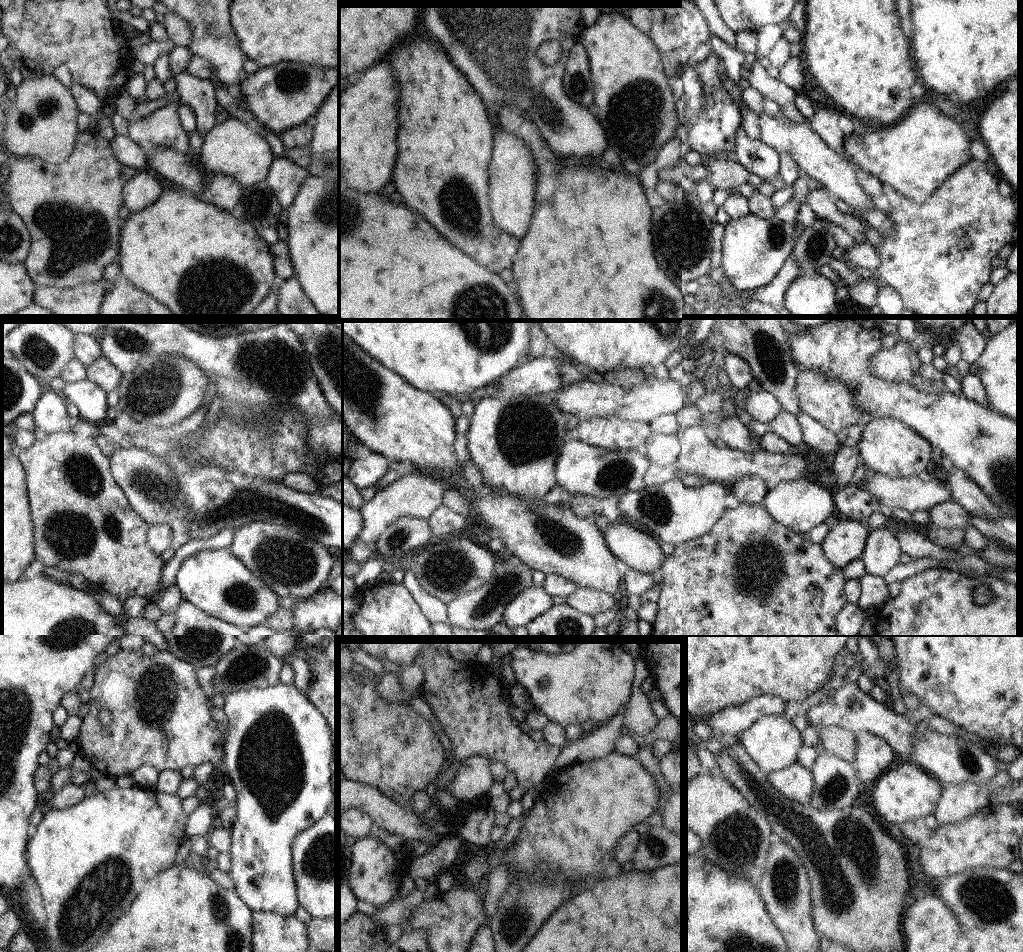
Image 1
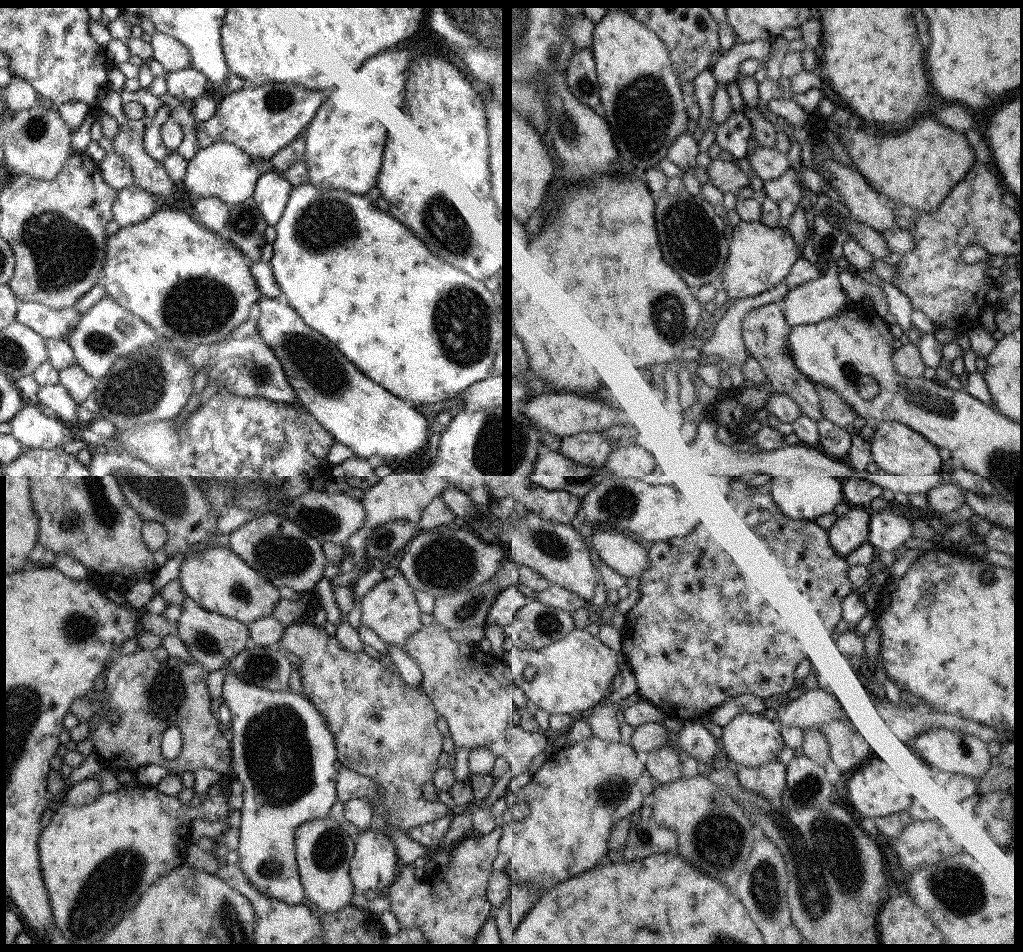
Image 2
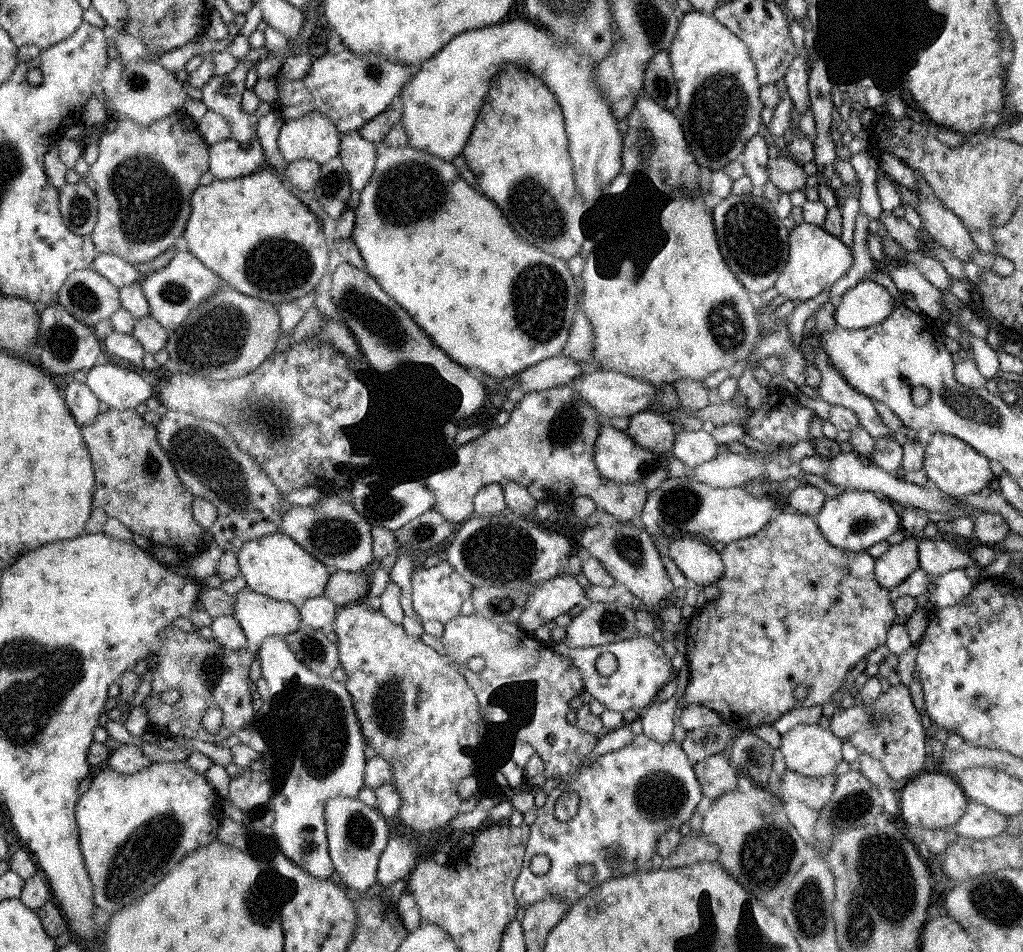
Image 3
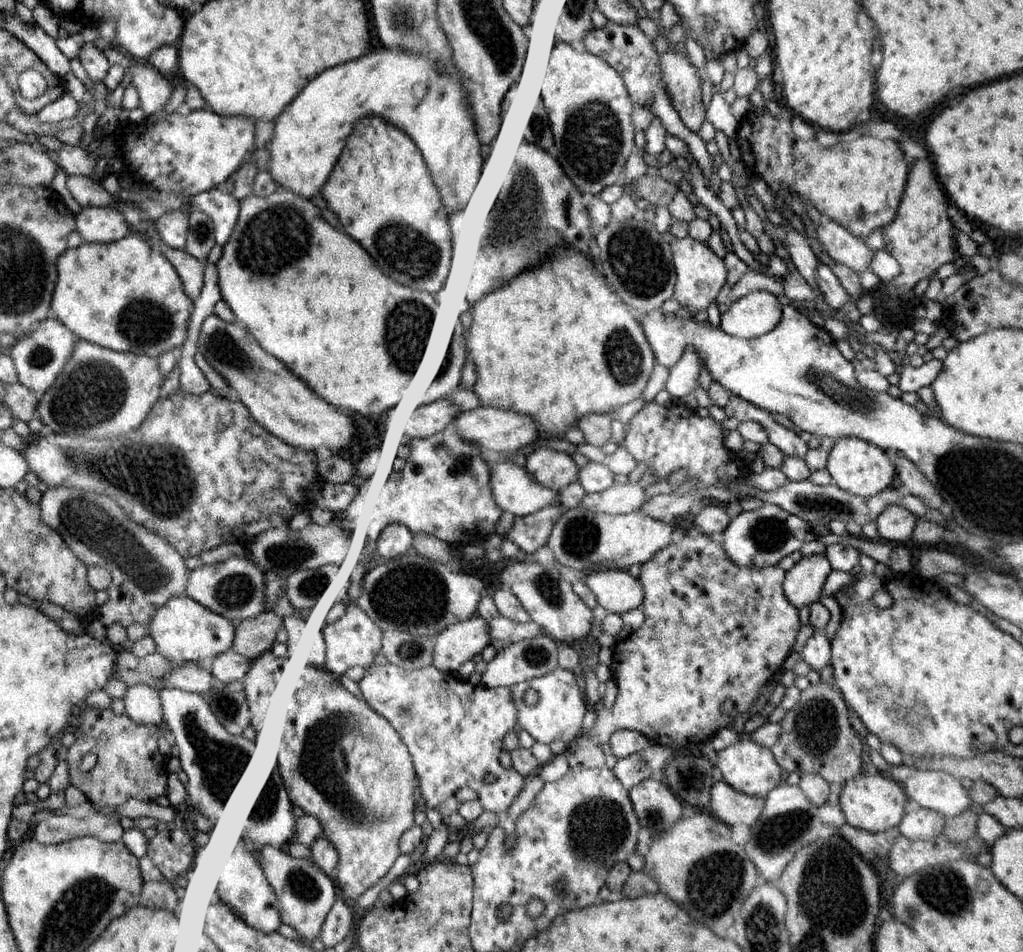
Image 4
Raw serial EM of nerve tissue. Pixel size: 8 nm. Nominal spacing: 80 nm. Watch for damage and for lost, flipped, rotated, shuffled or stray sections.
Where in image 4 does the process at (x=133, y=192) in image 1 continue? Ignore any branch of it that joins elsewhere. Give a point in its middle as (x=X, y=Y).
(x=104, y=225)

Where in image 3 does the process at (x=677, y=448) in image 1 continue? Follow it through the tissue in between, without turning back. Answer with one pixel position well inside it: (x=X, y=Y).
(x=694, y=449)

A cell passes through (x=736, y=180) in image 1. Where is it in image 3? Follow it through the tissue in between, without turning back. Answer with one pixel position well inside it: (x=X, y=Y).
(x=787, y=175)

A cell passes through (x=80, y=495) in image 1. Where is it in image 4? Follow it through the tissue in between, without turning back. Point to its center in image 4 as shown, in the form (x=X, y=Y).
(x=34, y=561)

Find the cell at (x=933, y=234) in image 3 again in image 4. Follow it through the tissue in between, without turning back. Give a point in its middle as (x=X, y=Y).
(x=842, y=246)

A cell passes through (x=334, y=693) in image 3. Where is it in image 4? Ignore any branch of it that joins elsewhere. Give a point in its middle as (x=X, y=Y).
(x=226, y=783)

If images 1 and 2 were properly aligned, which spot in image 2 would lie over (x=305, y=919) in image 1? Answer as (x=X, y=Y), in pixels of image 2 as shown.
(x=313, y=916)

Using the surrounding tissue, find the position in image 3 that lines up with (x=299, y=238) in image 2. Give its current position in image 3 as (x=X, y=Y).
(x=384, y=205)

